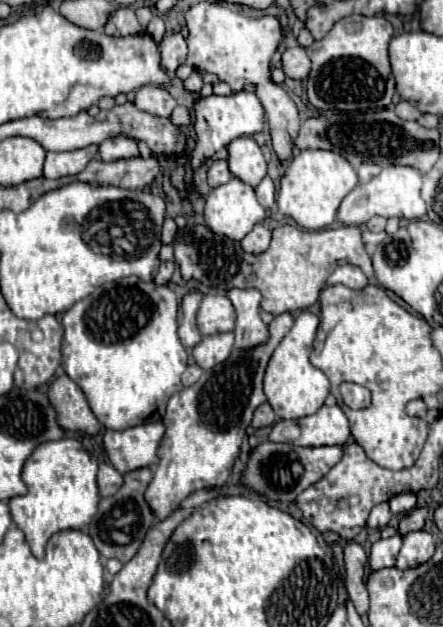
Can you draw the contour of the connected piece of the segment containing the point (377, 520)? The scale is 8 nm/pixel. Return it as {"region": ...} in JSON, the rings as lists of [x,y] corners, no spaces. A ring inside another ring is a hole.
{"region":[[[379,503],[373,507],[369,519],[367,519],[367,527],[373,527],[373,529],[383,529],[391,519],[391,510],[389,503]]]}

